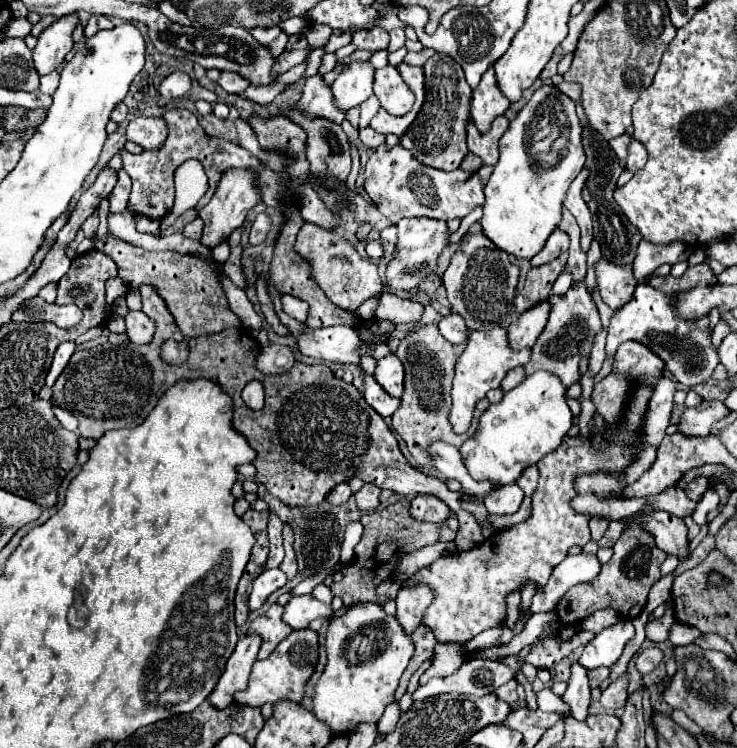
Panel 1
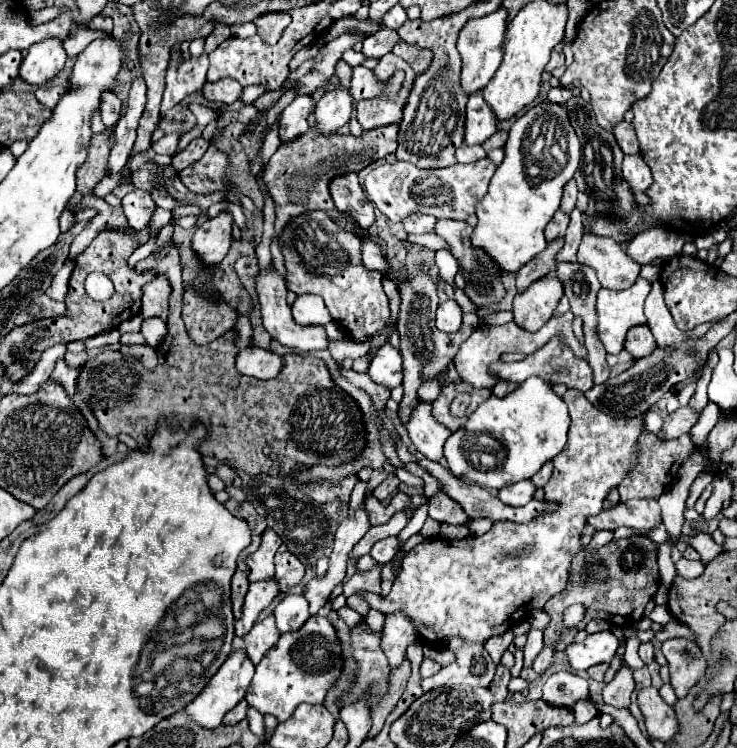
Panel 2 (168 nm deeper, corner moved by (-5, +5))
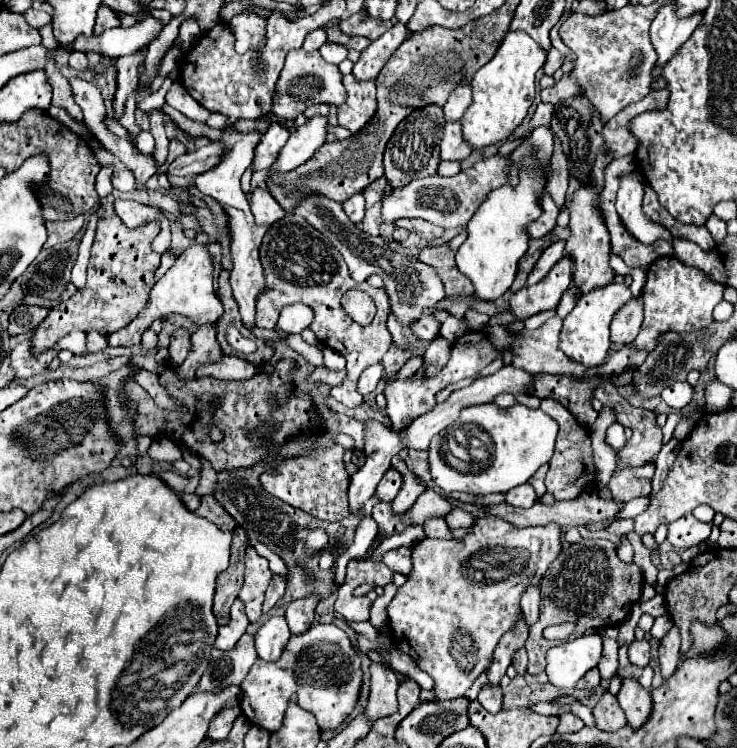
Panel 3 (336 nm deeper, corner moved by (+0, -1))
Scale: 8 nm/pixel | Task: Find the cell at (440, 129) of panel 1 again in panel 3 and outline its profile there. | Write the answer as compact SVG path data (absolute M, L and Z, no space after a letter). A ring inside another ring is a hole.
M428 104L426 108L418 108L410 112L392 134L386 150L384 150L384 174L390 180L392 188L406 186L412 178L426 178L436 174L440 156L438 156L438 144L442 142L442 128L446 126L446 120L442 116L442 106Z

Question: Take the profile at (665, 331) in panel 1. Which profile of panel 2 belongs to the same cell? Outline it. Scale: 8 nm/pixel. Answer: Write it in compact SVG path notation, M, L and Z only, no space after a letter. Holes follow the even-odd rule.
M637 278L635 284L631 288L625 288L625 290L617 290L617 292L607 290L607 288L599 290L597 302L595 302L595 312L597 312L595 330L597 330L599 340L605 346L607 354L619 354L623 350L623 340L625 340L625 334L627 334L629 326L645 324L643 302L645 302L645 296L649 294L649 290L651 290L651 282L647 282L643 278Z

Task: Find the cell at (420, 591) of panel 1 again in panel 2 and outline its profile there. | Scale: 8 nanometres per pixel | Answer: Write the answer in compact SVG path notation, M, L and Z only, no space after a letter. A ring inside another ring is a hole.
M393 614L385 618L385 626L381 632L381 650L385 652L391 670L401 666L407 646L415 642L415 638L415 628L405 614Z

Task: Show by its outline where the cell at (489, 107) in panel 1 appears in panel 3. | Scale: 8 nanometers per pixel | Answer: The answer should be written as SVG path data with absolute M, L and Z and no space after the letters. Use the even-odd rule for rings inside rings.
M460 120L454 124L444 126L444 138L440 144L440 158L442 160L464 160L466 156L472 154L474 148L462 140L462 126Z

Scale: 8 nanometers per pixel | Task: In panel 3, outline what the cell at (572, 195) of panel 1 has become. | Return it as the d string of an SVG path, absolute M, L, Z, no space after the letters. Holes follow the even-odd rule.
M558 240L558 242L554 242L552 246L548 246L546 250L544 250L544 254L540 256L540 260L536 262L536 268L534 268L534 272L530 272L530 276L528 276L528 282L526 282L526 286L532 286L532 284L536 284L536 282L540 282L552 268L554 268L554 264L558 262L558 260L562 260L562 254L564 254L564 244L566 240Z

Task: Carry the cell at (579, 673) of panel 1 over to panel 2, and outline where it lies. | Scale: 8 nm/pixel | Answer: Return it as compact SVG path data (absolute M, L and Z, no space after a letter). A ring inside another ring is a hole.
M581 700L573 706L573 714L575 714L575 724L585 724L597 716L597 710L589 702Z

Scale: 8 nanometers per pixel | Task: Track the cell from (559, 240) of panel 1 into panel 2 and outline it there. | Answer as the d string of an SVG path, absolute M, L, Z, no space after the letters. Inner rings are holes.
M557 210L555 216L551 218L551 222L545 226L545 238L547 238L547 242L555 240L557 236L563 236L565 230L567 230L567 224L569 224L569 214L565 214L563 210Z

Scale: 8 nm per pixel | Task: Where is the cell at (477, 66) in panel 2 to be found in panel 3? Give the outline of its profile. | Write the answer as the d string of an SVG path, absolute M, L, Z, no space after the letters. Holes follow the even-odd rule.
M462 78L458 88L454 88L454 92L450 94L448 102L444 104L444 118L446 118L446 122L460 120L462 114L466 112L466 108L470 106L470 100L472 100L470 82L466 78Z

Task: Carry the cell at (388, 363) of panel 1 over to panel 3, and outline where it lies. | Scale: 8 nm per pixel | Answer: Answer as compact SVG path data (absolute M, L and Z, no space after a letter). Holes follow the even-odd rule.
M378 362L378 364L374 364L374 366L370 366L370 368L366 368L362 372L362 376L358 380L358 392L364 394L364 396L370 394L370 392L374 392L378 388L378 384L382 380L384 380L384 364Z

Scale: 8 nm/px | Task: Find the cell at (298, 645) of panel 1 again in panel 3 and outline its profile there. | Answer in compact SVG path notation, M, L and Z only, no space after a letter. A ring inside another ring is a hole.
M316 624L304 634L292 636L278 662L256 660L250 674L240 684L240 706L252 724L276 732L282 726L286 708L294 700L300 708L316 716L322 730L334 730L350 716L360 694L360 684L360 658L348 636L334 624Z

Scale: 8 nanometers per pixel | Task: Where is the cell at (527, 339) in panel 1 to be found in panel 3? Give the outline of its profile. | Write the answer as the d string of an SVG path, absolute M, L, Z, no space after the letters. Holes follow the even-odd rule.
M564 256L542 282L530 288L522 288L520 292L510 296L510 314L524 322L526 318L538 312L556 308L564 292L570 288L570 284L572 284L572 262L568 256Z

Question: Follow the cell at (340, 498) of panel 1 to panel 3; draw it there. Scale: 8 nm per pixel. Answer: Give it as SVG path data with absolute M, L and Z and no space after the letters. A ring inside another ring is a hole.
M332 446L324 450L322 454L308 454L302 458L278 460L274 472L260 476L260 482L266 492L288 502L294 508L300 508L328 522L336 522L348 516L348 500L346 500L348 480L350 476L344 468L344 448L342 446Z

